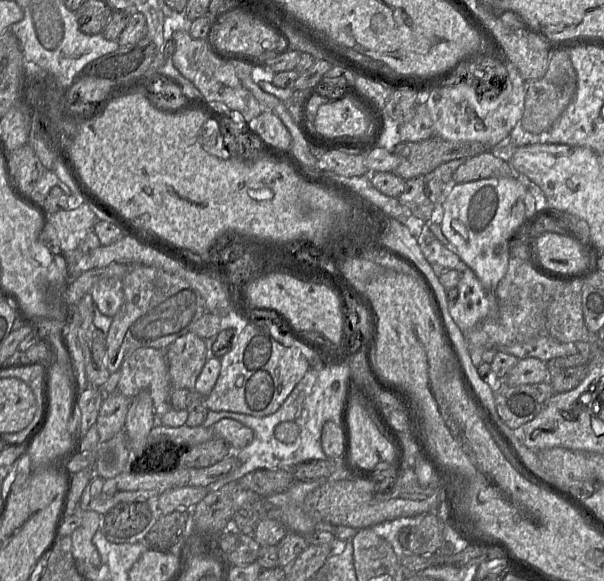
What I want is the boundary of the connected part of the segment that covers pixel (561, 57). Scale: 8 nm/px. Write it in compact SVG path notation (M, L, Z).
M568 50L550 52L549 65L543 77L526 81L524 111L521 117L523 128L532 134L541 134L551 128L571 102L577 86L576 72L570 61Z

